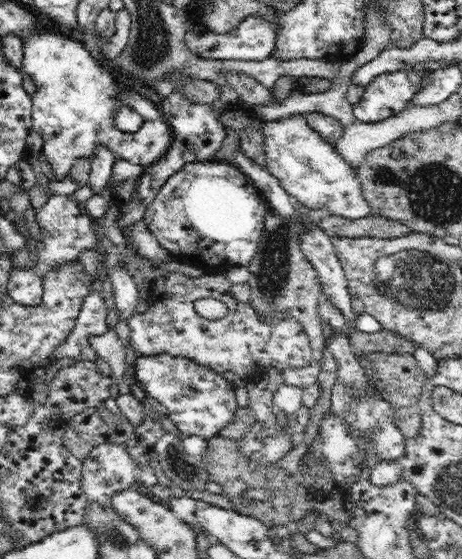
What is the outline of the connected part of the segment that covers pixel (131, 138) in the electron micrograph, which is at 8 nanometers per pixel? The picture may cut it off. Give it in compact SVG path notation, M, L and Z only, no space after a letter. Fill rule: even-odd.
M39 30L39 32L31 34L30 38L23 40L24 57L21 70L27 73L36 84L36 91L32 96L31 131L38 132L44 140L42 150L54 172L54 177L50 180L58 181L69 176L69 170L77 158L91 160L97 144L102 144L111 150L116 159L127 160L131 164L141 165L143 168L157 162L168 151L172 141L172 130L165 122L162 111L157 109L153 102L139 95L137 91L129 92L127 87L123 87L119 91L119 85L109 68L95 60L95 57L78 40L60 32L45 32L44 30ZM123 106L128 106L141 115L143 124L139 130L122 131L115 127L115 114Z

